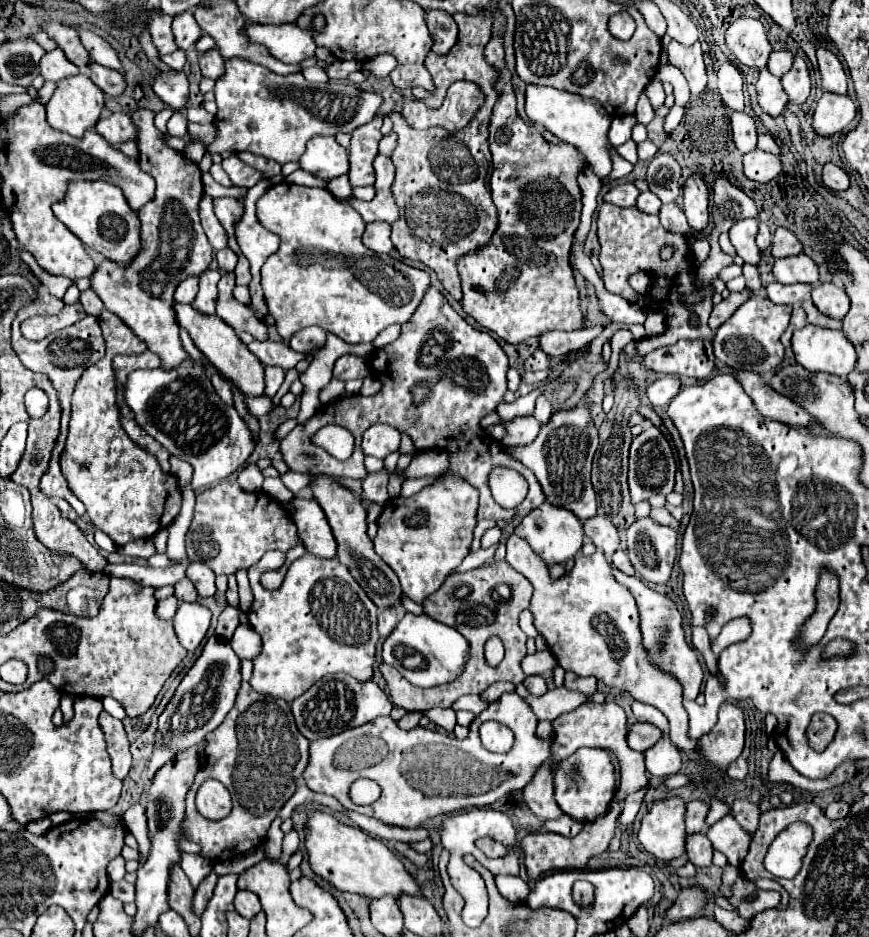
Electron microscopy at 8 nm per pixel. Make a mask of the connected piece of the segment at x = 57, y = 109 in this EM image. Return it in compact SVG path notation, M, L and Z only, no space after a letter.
M78 74L74 78L66 78L66 80L58 82L58 88L56 88L54 96L46 104L48 124L54 130L66 132L74 138L82 138L86 130L94 128L96 122L100 120L102 110L104 110L104 92L86 74Z

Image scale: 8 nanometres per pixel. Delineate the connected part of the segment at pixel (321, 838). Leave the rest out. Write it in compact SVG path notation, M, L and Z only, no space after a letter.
M316 810L308 816L306 826L306 852L310 858L310 866L314 874L330 882L334 888L342 892L354 892L368 898L380 898L382 894L392 894L398 898L400 892L420 894L414 878L406 872L402 862L386 848L378 838L372 838L360 828L346 826L338 822L334 816Z

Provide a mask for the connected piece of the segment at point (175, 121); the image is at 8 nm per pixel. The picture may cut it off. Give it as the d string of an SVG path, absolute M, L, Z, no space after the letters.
M174 112L172 118L168 120L168 134L182 138L182 134L186 134L186 124L188 124L186 116L182 112Z

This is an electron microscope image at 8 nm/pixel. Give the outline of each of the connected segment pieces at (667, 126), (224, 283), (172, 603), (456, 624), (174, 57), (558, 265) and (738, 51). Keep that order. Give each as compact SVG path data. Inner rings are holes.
M674 105L669 114L665 117L664 129L669 136L678 126L685 114L685 107Z
M224 272L220 282L218 282L218 306L216 306L216 314L230 324L236 332L250 332L256 340L268 340L268 326L264 322L260 322L254 312L240 304L234 296L232 296L232 288L236 284L236 276L234 272Z
M170 596L170 598L158 602L156 614L158 614L160 620L172 620L174 614L176 614L176 608L178 608L178 600L174 596Z
M490 560L488 564L482 564L474 570L468 572L454 572L450 574L444 584L430 594L424 600L424 614L430 618L444 622L452 628L456 628L464 638L470 642L470 660L466 662L464 672L450 684L446 686L436 686L436 688L418 688L410 684L398 670L394 670L388 664L380 664L382 676L388 684L390 698L396 706L408 710L408 712L422 712L434 706L440 708L452 708L452 704L464 696L464 694L482 694L490 684L498 680L508 680L512 684L518 684L524 680L524 672L520 668L520 660L526 656L526 634L518 626L518 616L522 610L528 608L532 596L532 584L516 572L506 560ZM490 636L498 636L504 642L506 656L500 666L490 668L484 660L484 642Z
M176 50L174 54L168 54L168 56L160 56L162 62L166 62L170 68L174 70L182 70L184 62L186 62L186 50Z
M502 66L500 74L498 84L504 94L496 102L490 120L490 152L494 168L490 190L498 208L498 230L494 232L490 246L484 246L474 254L466 254L466 258L458 262L458 272L464 290L464 312L484 328L496 332L502 340L518 344L548 330L578 330L582 324L582 312L578 310L578 288L574 282L574 270L570 266L570 246L580 224L582 210L582 192L576 178L586 168L586 160L572 144L546 142L538 128L526 124L518 116L518 112L514 112L516 98L510 84L510 72Z
M738 18L726 32L726 46L730 52L750 68L766 68L772 44L766 38L764 26L754 18Z

